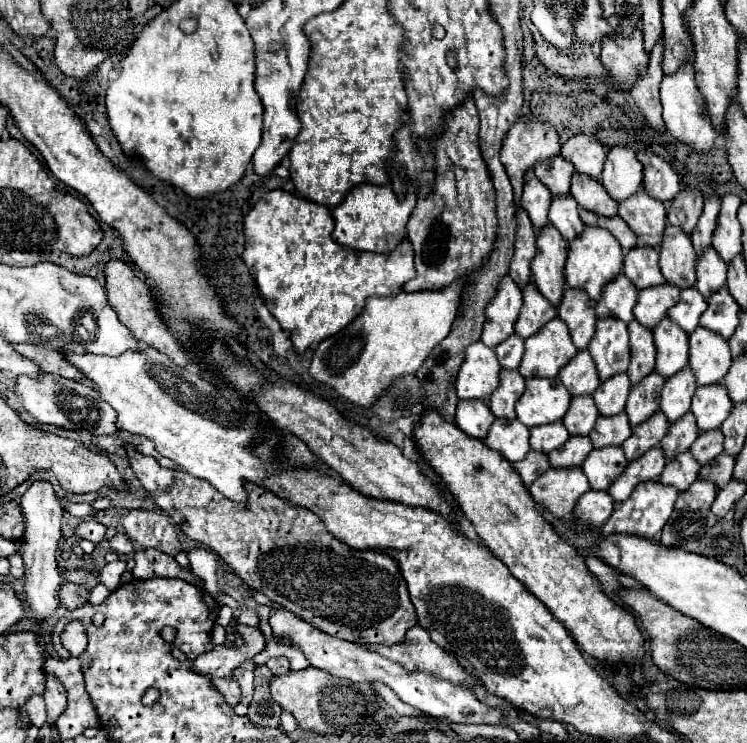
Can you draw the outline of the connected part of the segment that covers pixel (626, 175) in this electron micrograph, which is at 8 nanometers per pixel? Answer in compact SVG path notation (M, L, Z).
M613 146L607 150L607 158L601 172L601 184L615 198L623 200L641 190L643 166L635 158L635 152L627 146Z

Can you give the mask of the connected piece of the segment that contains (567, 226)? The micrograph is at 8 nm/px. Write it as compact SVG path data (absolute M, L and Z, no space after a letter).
M571 194L565 196L553 196L551 200L551 208L549 208L549 222L565 236L567 242L575 240L585 224L579 218L579 204L575 202L575 198Z

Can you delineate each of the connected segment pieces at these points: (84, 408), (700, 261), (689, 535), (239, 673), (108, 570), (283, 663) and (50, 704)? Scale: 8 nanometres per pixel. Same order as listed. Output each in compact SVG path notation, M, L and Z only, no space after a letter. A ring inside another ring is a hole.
M43 374L39 380L31 380L29 376L19 376L15 392L27 412L39 424L53 424L65 430L87 430L93 436L115 434L117 428L117 412L99 398L95 388L85 382L73 382L55 374Z
M707 248L707 252L703 252L697 258L695 274L697 274L695 288L705 298L709 298L713 292L721 290L727 284L727 264L723 264L723 260L713 248Z
M701 476L691 484L691 488L687 488L687 492L681 492L675 510L661 532L661 544L687 548L689 540L705 536L705 532L717 522L717 516L711 512L715 492L715 484Z
M245 662L245 664L237 666L233 672L233 678L239 682L241 692L243 692L243 696L241 696L243 704L249 704L253 698L253 670L255 670L255 664Z
M117 560L117 562L111 562L111 564L107 564L107 566L103 566L101 570L99 570L99 582L109 590L109 592L113 592L121 582L117 582L117 578L121 578L121 574L125 572L127 568L125 568L125 562L123 560Z
M271 658L271 660L267 662L267 668L269 668L275 676L287 674L287 672L289 672L289 660L287 660L287 658Z
M47 676L47 688L45 688L43 698L47 702L47 722L53 726L67 708L67 698L65 698L63 686L59 684L59 680L53 680L53 676Z

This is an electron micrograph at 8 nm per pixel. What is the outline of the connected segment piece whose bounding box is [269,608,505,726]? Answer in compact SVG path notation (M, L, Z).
M285 608L271 612L269 624L273 628L275 638L291 640L291 646L299 646L307 660L311 662L311 666L315 668L323 668L325 672L331 672L333 676L339 678L347 678L351 682L373 682L373 680L381 680L385 682L405 704L411 704L419 710L423 710L429 716L435 718L447 718L455 724L489 724L489 726L505 726L503 724L503 714L501 710L493 710L489 706L485 706L483 702L479 702L475 698L475 694L465 688L465 686L455 686L443 678L437 678L433 674L427 672L407 672L401 664L383 658L377 652L371 652L363 646L357 644L347 644L345 640L339 640L335 636L327 636L325 632L319 632L317 628L313 628L311 624L307 624L305 620L299 620L299 616L289 614Z

